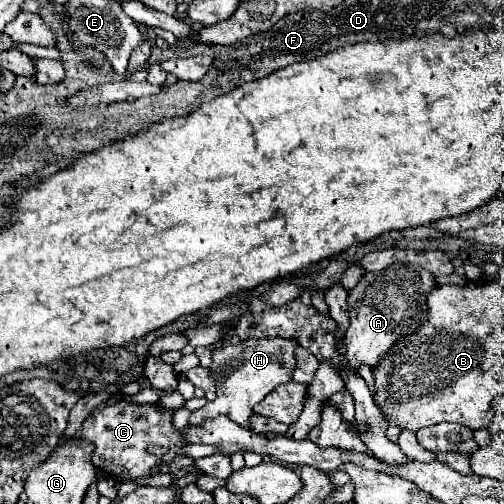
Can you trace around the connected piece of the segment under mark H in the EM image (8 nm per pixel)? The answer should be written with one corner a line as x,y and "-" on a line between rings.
244,339
238,345
218,347
212,351
212,365
208,367
210,377
216,383
216,399
206,403
202,409
194,411
190,425
200,425
204,419
214,419
218,415
230,415
242,427
248,427
248,419
254,413
252,407
258,405
274,387
290,381
290,371
294,371
294,351
298,347
296,339

